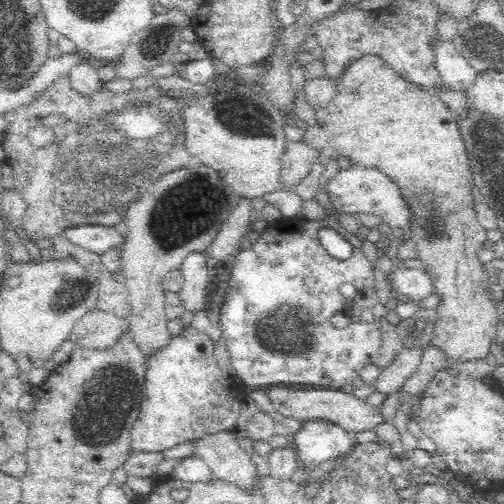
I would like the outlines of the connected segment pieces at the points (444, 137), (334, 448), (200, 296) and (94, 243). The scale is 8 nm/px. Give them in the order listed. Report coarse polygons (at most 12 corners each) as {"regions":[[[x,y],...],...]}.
{"regions":[[[376,55],[322,123],[416,210],[443,367],[488,363],[499,321],[477,258],[454,114]],[[308,418],[290,438],[302,466],[338,462],[356,444],[329,418]],[[202,253],[181,266],[185,283],[177,292],[184,312],[206,304],[209,266]],[[80,226],[62,236],[99,256],[125,243],[117,226]]]}

